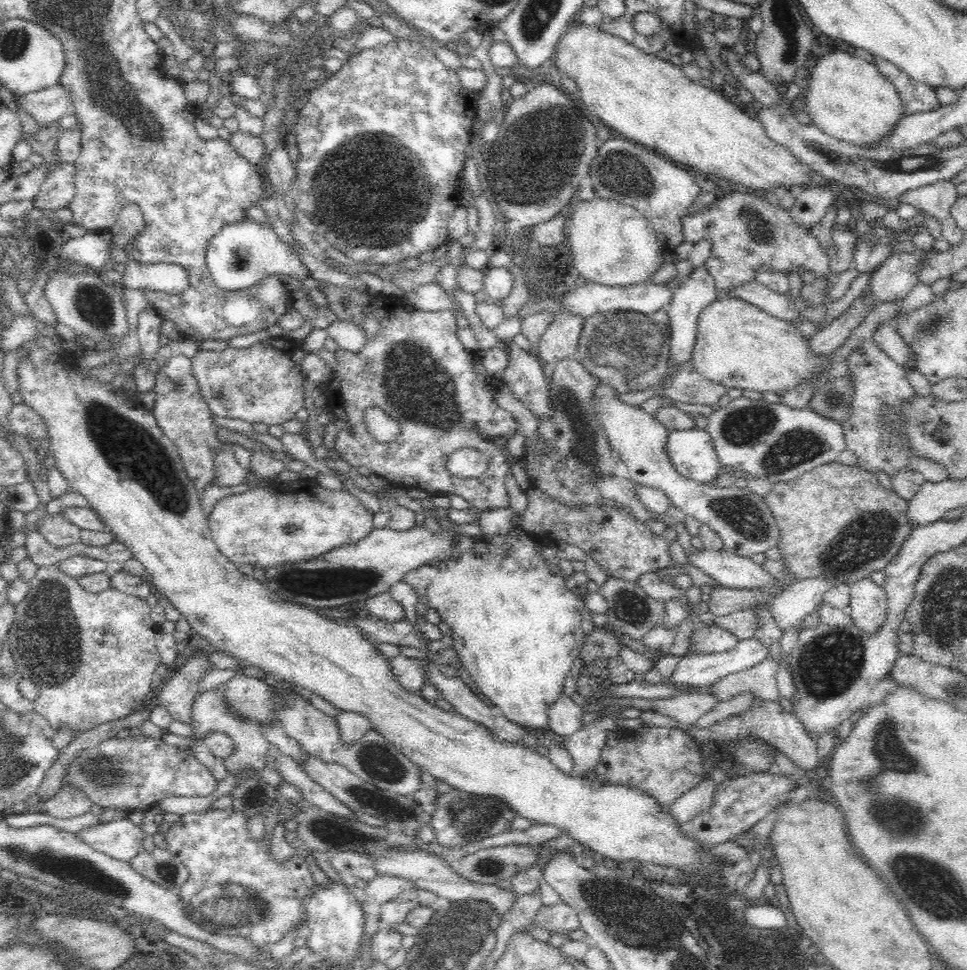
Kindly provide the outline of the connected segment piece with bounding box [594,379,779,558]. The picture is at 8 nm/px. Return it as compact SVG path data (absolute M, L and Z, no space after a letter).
M598 379L598 386L594 389L594 410L603 423L614 456L626 465L630 480L660 490L676 508L708 525L722 539L723 548L731 553L751 558L754 554L777 547L779 526L762 496L735 485L730 488L709 487L706 483L695 482L678 474L668 457L669 428L640 406L618 400L618 395L610 383Z

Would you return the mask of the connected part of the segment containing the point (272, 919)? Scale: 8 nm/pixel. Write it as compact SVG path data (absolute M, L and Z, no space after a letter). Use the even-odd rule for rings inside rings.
M227 807L225 809L208 809L201 813L186 813L181 815L180 821L177 823L172 823L169 826L168 831L164 834L164 840L166 840L166 849L170 854L177 856L182 864L188 869L190 876L188 880L178 889L178 895L182 902L184 908L184 913L188 915L188 919L192 922L200 925L208 933L218 933L226 935L234 935L237 937L244 937L250 939L256 947L260 950L269 950L271 946L274 946L277 942L280 942L290 930L300 927L302 923L304 912L304 901L310 891L309 886L315 884L312 873L308 870L308 865L304 857L302 856L292 856L285 863L278 863L276 859L271 856L270 848L268 848L268 840L263 837L262 840L256 841L252 838L252 835L248 832L248 817L242 813L238 813L232 809L232 807Z

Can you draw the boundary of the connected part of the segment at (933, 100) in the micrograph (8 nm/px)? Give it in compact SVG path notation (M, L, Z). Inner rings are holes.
M874 58L873 63L877 66L880 74L896 88L900 99L902 99L904 115L922 114L940 106L936 92L932 87L914 81L887 60Z

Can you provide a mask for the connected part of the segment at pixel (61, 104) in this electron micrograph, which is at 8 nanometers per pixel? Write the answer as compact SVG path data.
M58 83L52 88L24 95L16 104L17 108L31 114L40 127L58 123L65 114L72 112L70 94Z

